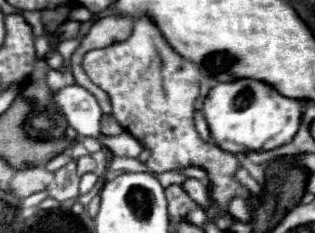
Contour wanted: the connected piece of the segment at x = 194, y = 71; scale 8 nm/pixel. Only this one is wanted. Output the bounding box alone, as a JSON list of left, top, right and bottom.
[84,18,248,216]

